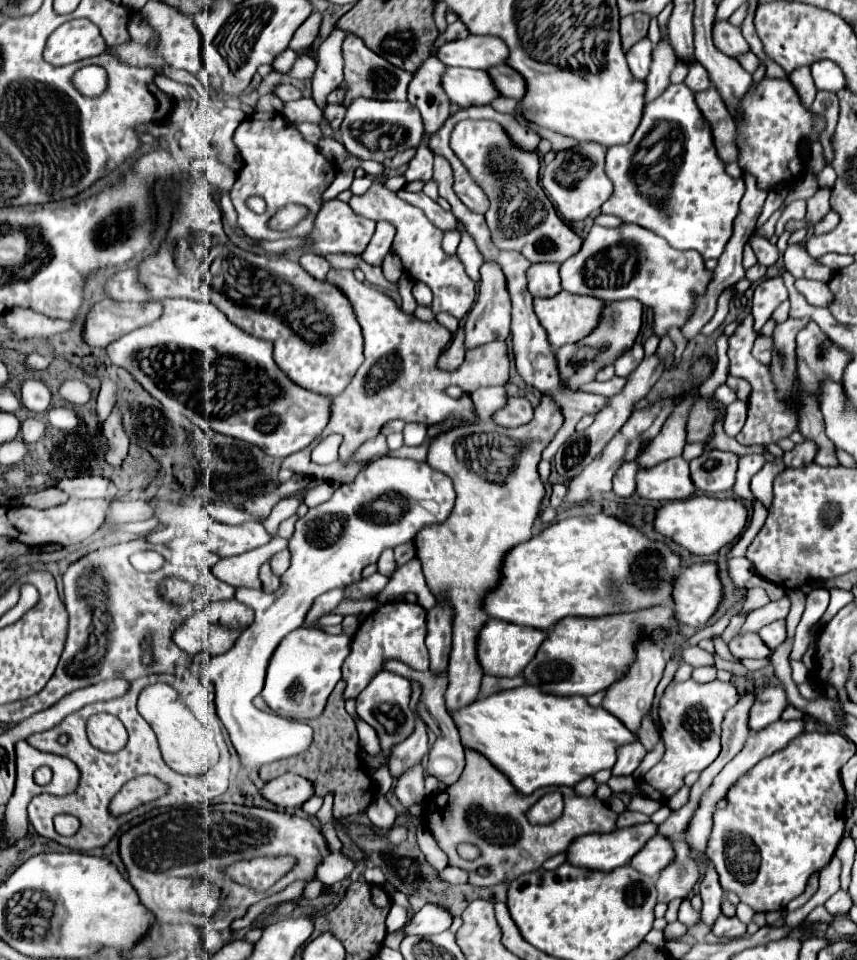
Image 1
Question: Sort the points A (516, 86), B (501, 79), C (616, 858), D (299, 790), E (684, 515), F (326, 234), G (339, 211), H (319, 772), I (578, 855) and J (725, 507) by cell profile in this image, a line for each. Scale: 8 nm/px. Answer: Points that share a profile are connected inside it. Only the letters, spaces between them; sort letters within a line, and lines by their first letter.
A B
C I
D
E J
F G
H

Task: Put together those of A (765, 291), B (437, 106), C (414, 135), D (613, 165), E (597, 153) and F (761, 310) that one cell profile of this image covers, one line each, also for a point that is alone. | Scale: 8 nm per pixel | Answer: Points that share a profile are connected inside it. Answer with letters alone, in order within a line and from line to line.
A F
B
C
D
E

